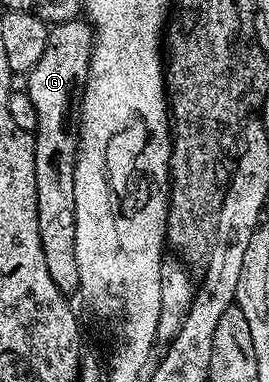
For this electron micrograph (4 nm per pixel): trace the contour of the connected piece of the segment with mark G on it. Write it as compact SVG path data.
M85 20L72 22L58 22L49 26L47 46L43 48L43 56L31 68L27 75L27 93L31 96L31 104L35 104L35 116L37 117L37 129L33 143L35 144L35 192L37 193L37 211L39 212L39 244L43 244L43 260L47 260L47 272L51 272L51 280L55 280L55 288L59 288L62 294L73 296L78 293L81 281L79 280L79 260L75 260L75 164L77 163L77 143L79 141L79 115L81 113L81 94L85 91L85 81L89 75L89 61L93 51L93 27Z

